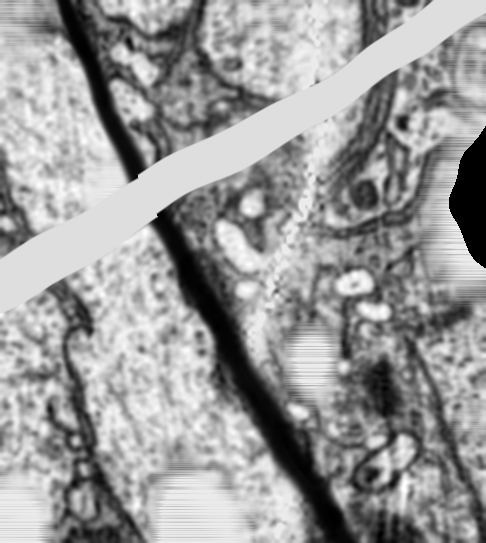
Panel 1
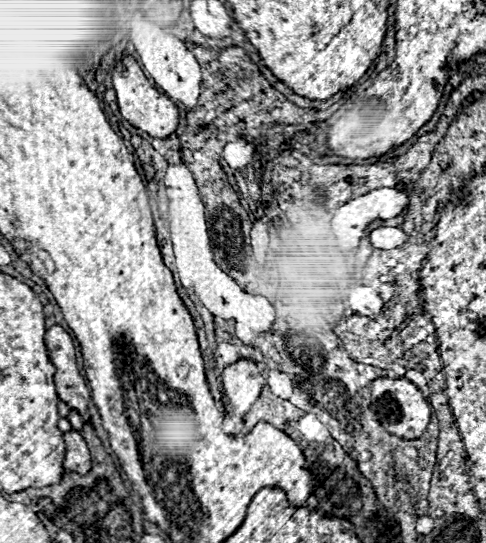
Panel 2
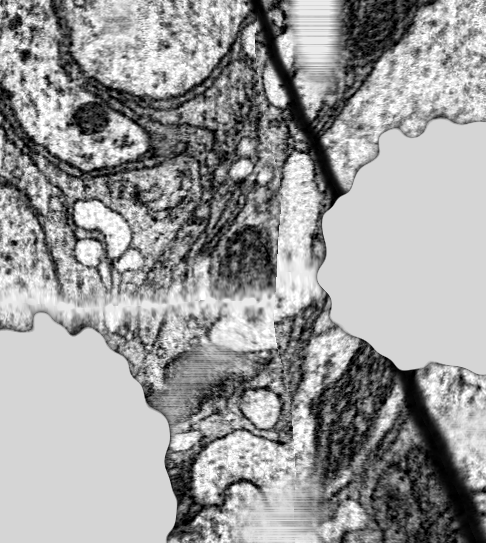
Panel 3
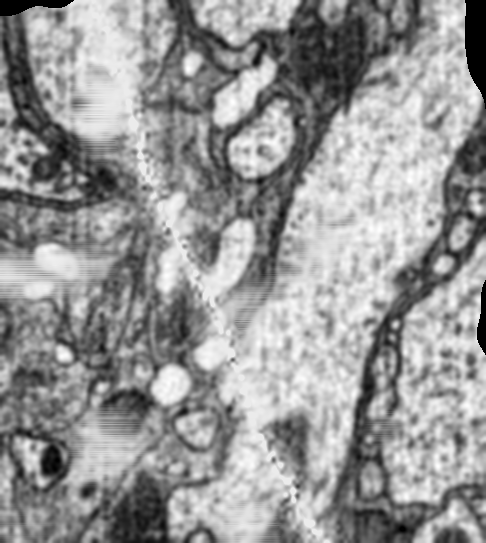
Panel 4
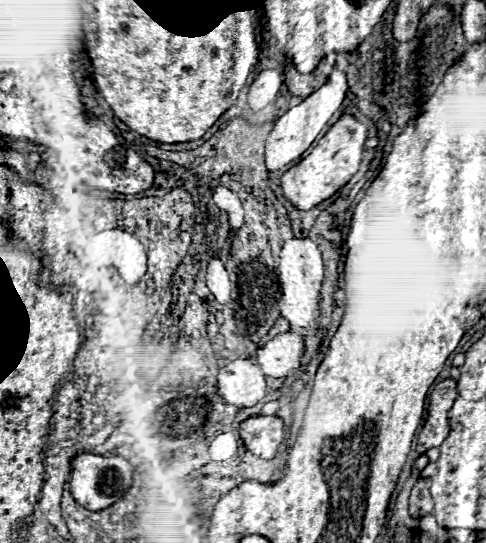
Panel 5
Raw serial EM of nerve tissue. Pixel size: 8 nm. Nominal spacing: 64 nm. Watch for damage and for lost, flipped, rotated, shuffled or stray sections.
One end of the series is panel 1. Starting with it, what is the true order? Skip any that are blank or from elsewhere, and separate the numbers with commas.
1, 4, 5, 2, 3

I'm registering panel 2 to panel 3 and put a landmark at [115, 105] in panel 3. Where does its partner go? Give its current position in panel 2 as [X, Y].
[350, 98]

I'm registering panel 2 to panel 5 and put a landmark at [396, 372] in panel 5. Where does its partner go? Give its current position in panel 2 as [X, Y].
[111, 317]

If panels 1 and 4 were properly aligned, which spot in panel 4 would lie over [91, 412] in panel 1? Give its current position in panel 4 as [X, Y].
[356, 398]

